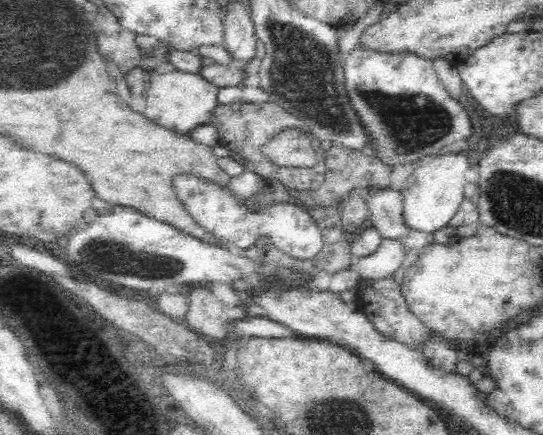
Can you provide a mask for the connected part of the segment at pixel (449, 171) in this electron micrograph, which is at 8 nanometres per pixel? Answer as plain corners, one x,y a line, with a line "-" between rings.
452,153
452,155
440,155
428,161
426,165
414,165
414,171
408,175
404,187
400,189
402,193
402,223
424,235
432,235
434,231
448,227
452,217
456,215
460,203
464,201
464,185
466,181
466,171
470,169
470,159
462,153

